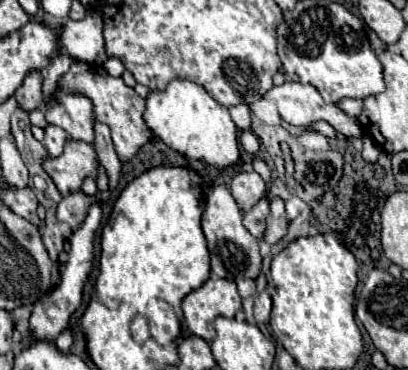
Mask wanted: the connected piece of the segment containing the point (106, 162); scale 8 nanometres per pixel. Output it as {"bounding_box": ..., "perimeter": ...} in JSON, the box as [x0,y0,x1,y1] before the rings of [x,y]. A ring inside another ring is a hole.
{"bounding_box":[93,123,121,189],"perimeter":[[[95,123],[93,125],[95,129],[95,151],[97,151],[97,157],[101,161],[101,165],[107,169],[107,175],[109,175],[109,187],[115,189],[117,181],[119,181],[119,173],[121,173],[121,161],[115,153],[115,147],[113,147],[113,141],[111,141],[111,135],[109,135],[109,127],[105,123]]]}

